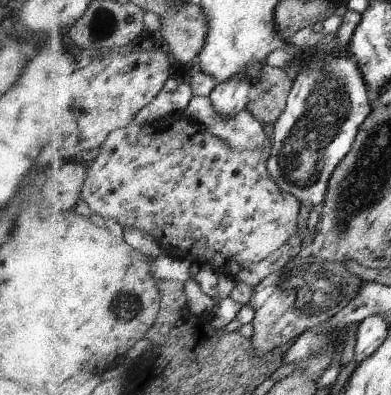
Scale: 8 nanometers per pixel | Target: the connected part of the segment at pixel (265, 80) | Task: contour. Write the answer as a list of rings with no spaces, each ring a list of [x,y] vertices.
[[[266,64],[256,82],[249,109],[264,125],[275,124],[286,109],[295,81],[285,68]]]

